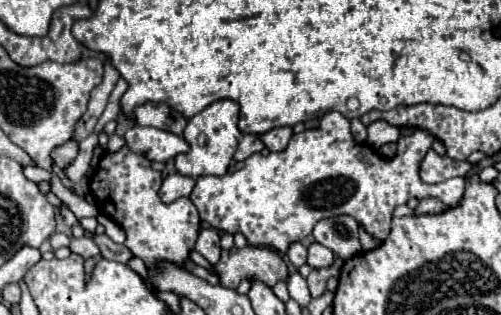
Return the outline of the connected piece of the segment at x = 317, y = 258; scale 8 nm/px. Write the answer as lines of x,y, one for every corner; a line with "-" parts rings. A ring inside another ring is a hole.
314,242
308,246
308,264
312,268
324,268
324,266
330,266
334,260
334,254
332,250
328,250
326,246

